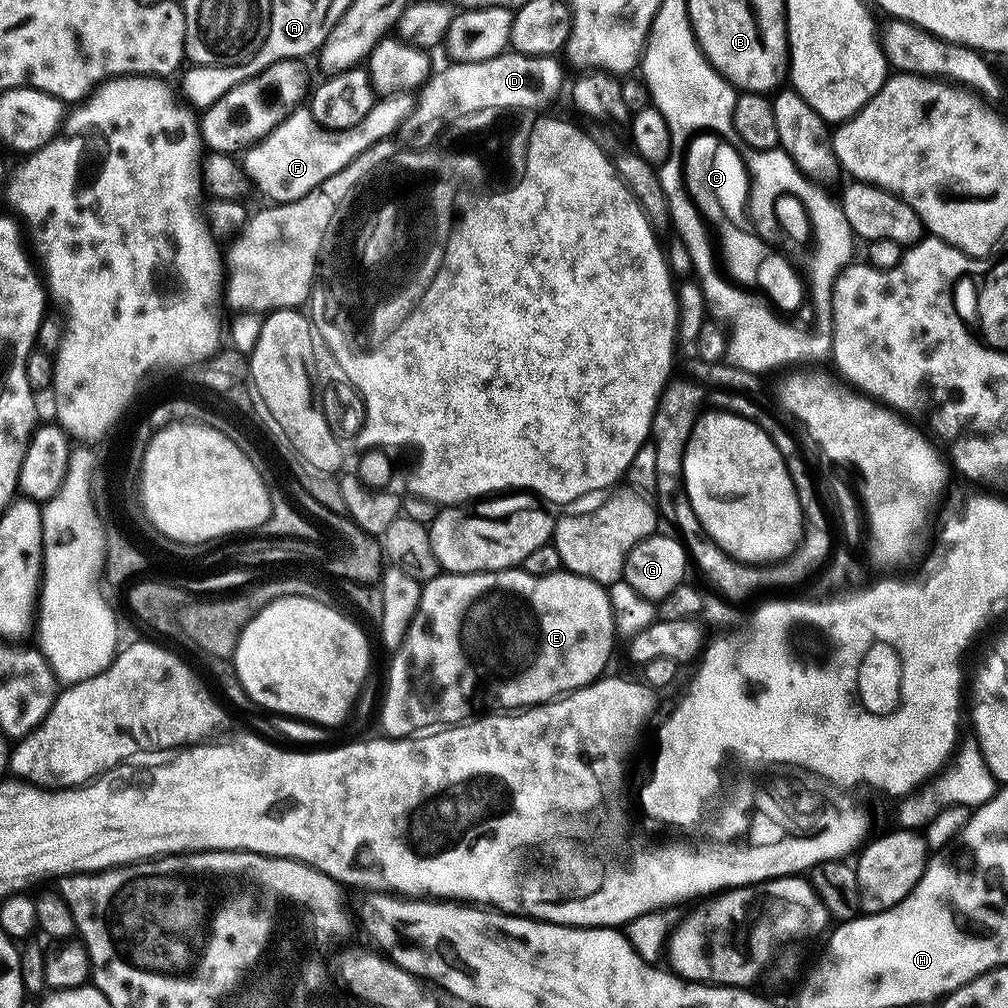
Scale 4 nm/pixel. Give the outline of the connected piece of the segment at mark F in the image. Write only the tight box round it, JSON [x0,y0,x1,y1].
[242,94,414,204]

